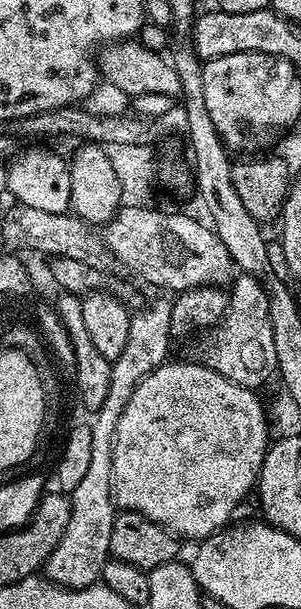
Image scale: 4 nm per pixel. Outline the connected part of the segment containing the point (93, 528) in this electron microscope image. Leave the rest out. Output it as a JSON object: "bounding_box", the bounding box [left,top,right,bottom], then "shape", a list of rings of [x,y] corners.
{"bounding_box":[44,300,171,588],"shape":[[[154,300],[147,308],[135,311],[128,326],[128,342],[120,358],[110,365],[112,378],[108,382],[108,390],[104,402],[93,413],[94,420],[90,424],[92,430],[92,462],[88,462],[88,471],[76,487],[68,493],[70,498],[70,517],[64,534],[47,557],[44,565],[45,579],[62,588],[90,588],[99,583],[102,568],[106,565],[110,553],[112,522],[116,515],[116,505],[112,491],[114,467],[114,431],[116,422],[120,422],[120,414],[124,414],[124,406],[128,406],[128,398],[136,390],[136,386],[147,376],[155,372],[161,364],[167,363],[170,352],[170,319],[171,301]]]}

